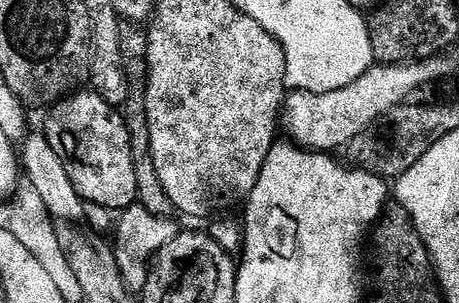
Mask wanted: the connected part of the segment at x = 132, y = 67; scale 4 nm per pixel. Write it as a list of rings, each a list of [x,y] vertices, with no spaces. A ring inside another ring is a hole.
[[[128,21],[118,22],[116,28],[119,33],[121,64],[125,67],[125,76],[129,82],[129,99],[123,108],[123,118],[129,130],[129,140],[133,150],[137,203],[143,209],[147,209],[147,213],[169,217],[174,214],[174,210],[171,205],[171,197],[167,197],[167,193],[163,193],[163,184],[159,181],[159,173],[155,173],[155,161],[151,157],[149,148],[149,122],[145,112],[145,78],[149,75],[149,67],[145,64],[145,58],[147,57],[149,36],[138,24]]]

